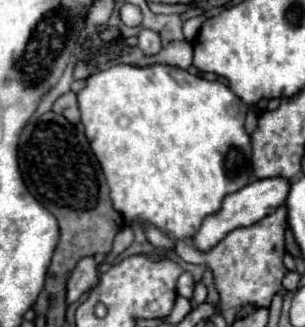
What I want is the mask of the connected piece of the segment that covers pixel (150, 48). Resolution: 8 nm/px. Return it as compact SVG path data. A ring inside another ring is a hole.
M142 28L138 34L138 48L146 54L146 56L154 56L162 50L160 46L160 34L150 30L150 28Z

